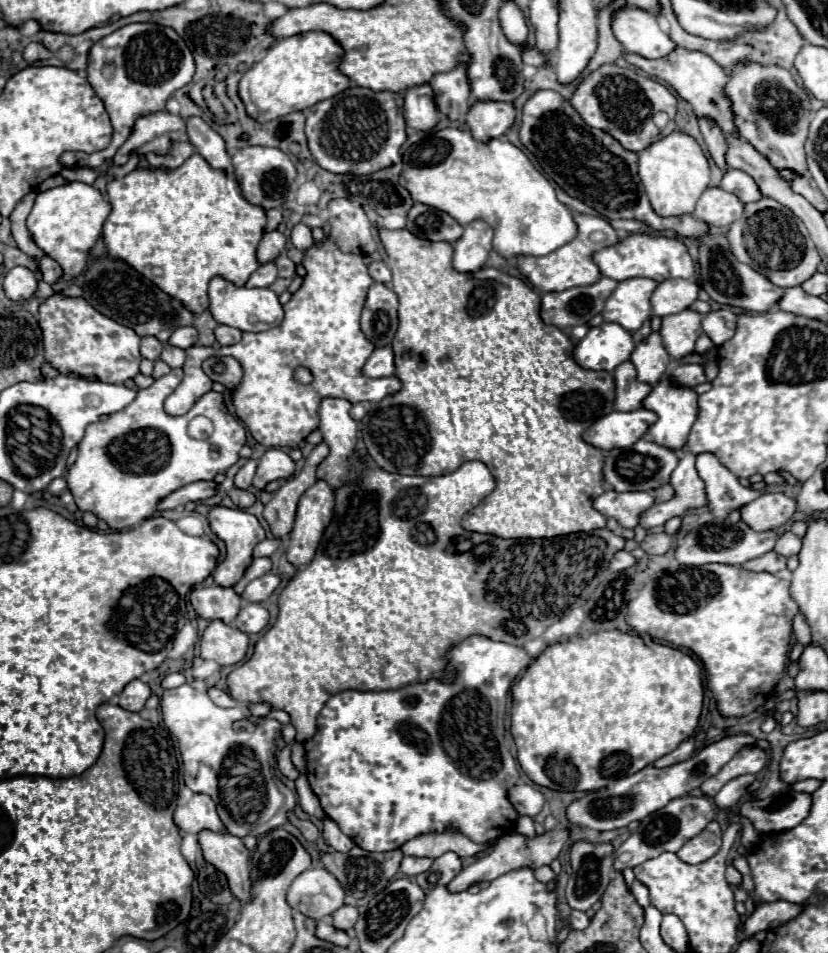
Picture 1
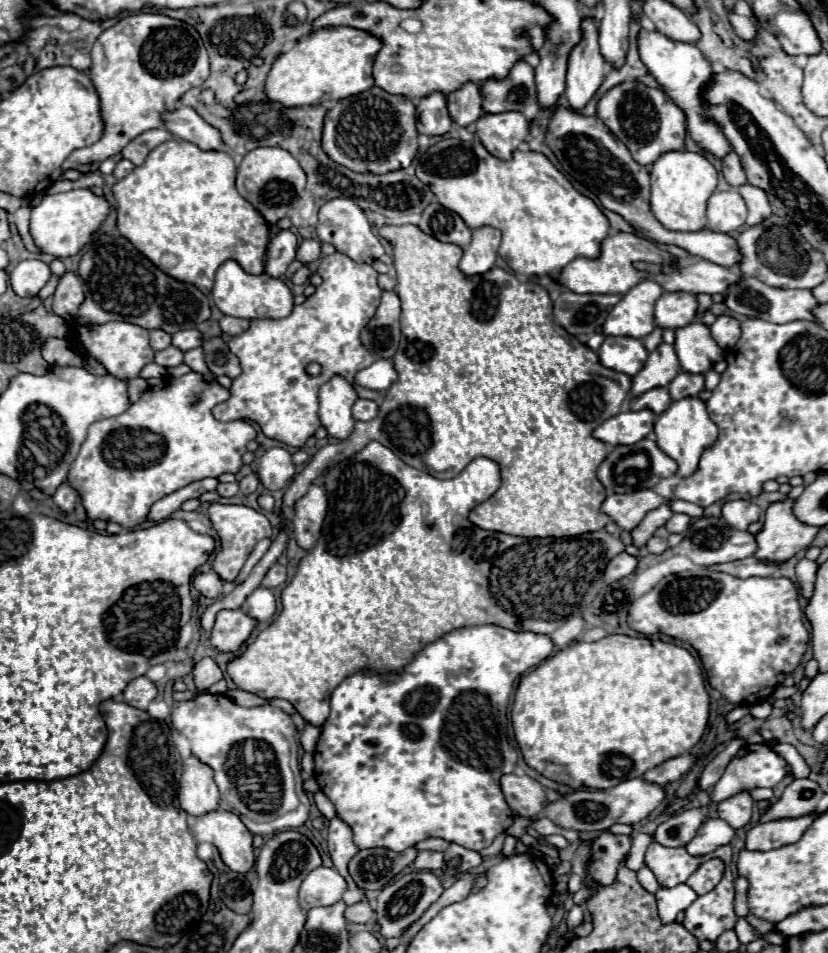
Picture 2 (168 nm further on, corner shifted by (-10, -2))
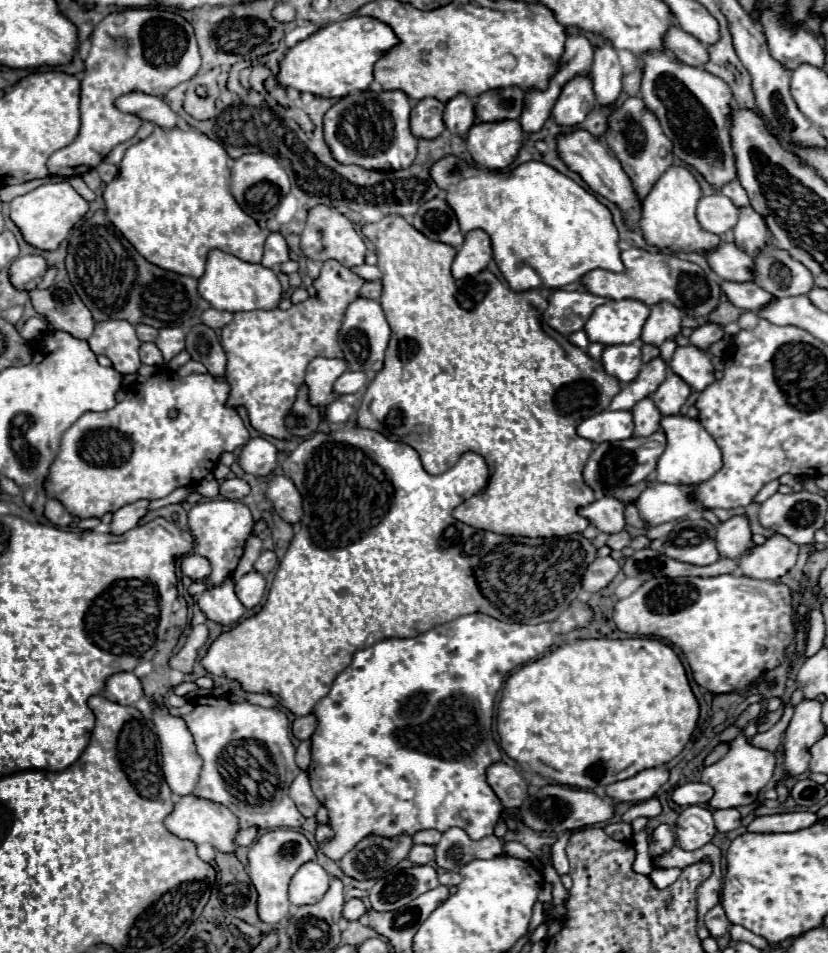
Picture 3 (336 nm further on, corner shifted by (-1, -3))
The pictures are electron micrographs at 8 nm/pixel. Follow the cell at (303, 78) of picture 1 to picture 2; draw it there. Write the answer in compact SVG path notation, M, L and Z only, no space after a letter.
M353 27L317 29L275 59L265 79L265 95L285 107L305 107L367 91L373 85L371 67L379 49L377 37Z

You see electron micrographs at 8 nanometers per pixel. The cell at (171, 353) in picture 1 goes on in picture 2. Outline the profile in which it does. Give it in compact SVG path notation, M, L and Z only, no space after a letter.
M167 347L163 351L155 353L155 363L159 363L161 367L177 367L183 363L183 351L179 351L177 347Z

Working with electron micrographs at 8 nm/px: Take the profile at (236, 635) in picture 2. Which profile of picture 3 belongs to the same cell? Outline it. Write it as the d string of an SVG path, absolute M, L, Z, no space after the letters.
M228 576L222 584L212 586L210 590L204 590L200 594L198 604L210 620L232 626L246 612L246 608L234 594L234 584L234 578Z

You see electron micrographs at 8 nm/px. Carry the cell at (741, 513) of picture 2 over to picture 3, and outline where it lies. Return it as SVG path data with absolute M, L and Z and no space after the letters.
M740 514L740 516L734 516L726 522L722 522L718 526L716 544L718 544L720 556L732 558L732 560L738 560L742 556L742 552L748 552L750 548L754 548L756 544L752 542L752 532L750 532L746 516Z

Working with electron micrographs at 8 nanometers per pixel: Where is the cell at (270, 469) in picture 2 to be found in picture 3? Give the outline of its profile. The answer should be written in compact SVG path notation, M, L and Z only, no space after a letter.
M262 436L250 438L242 448L238 462L246 472L254 476L266 476L276 468L276 448Z

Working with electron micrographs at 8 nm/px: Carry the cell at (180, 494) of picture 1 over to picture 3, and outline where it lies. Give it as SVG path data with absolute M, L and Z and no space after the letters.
M136 500L132 504L118 508L118 512L114 512L112 520L110 520L110 532L124 534L124 532L132 530L146 512L148 512L148 500Z

